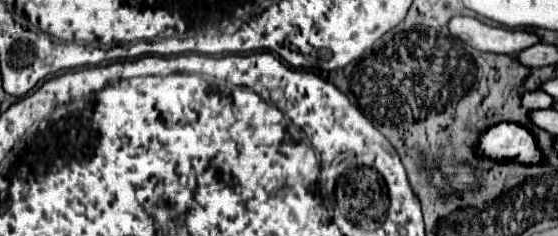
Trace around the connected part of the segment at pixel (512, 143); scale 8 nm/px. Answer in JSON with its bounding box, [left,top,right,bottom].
[478,122,542,164]

